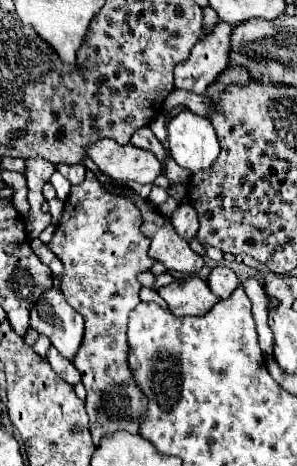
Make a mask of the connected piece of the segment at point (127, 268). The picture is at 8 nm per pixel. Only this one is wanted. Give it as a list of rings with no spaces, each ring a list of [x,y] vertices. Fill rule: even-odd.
[[[88,170],[86,180],[70,188],[62,220],[48,242],[48,248],[64,264],[60,290],[66,302],[86,322],[82,346],[72,362],[86,388],[86,412],[90,416],[90,434],[96,446],[104,434],[118,430],[138,432],[148,404],[126,364],[126,322],[128,314],[140,304],[138,292],[142,288],[136,276],[154,264],[148,256],[150,238],[140,232],[140,224],[142,216],[134,202],[126,196],[106,192]]]

